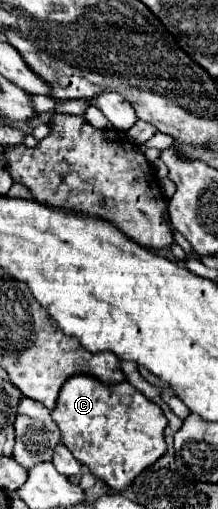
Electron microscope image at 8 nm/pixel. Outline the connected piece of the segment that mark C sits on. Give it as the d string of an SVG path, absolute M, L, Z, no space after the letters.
M72 375L66 379L66 383L60 389L60 397L56 403L56 409L52 411L54 421L62 429L62 443L72 451L72 455L86 465L98 479L102 479L108 487L122 491L130 481L148 465L152 465L156 459L160 459L166 453L166 443L164 443L164 427L166 427L166 417L164 411L144 397L136 387L132 387L128 381L114 383L114 385L104 385L100 379L92 375Z

